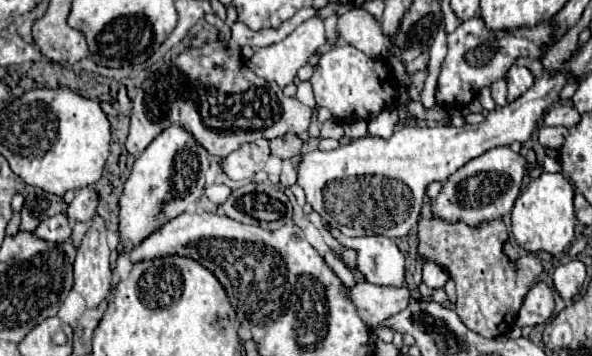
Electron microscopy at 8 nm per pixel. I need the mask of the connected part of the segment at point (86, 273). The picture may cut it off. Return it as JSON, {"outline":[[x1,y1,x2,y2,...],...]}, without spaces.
{"outline":[[94,216,74,260,74,290,80,292,88,308,96,308,110,292,110,250,106,244,106,220]]}

